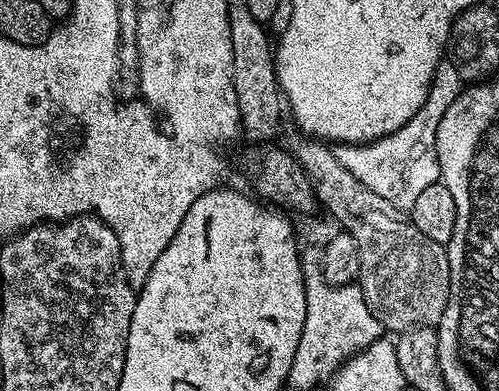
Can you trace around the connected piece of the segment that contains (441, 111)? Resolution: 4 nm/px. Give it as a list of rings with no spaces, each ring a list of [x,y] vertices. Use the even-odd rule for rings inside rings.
[[[440,63],[421,111],[417,111],[417,115],[413,115],[413,119],[409,119],[405,127],[366,145],[336,144],[333,149],[336,159],[365,187],[369,187],[399,209],[409,211],[421,196],[421,191],[425,191],[425,187],[429,187],[434,181],[440,180],[437,127],[441,127],[441,115],[445,115],[449,103],[453,103],[453,99],[457,99],[457,95],[465,88],[465,81],[459,77],[462,77],[461,70],[457,67],[451,63]]]

